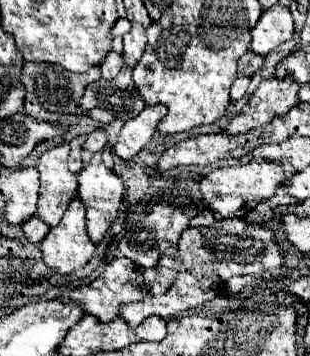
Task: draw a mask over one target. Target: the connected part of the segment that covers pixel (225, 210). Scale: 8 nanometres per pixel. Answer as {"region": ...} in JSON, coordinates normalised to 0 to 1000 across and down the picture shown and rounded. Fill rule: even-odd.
{"region":[[[806,455],[794,466],[755,466],[755,472],[703,472],[652,500],[652,562],[684,590],[697,618],[729,612],[787,612],[813,584],[826,584],[839,567],[877,556],[916,511],[916,472],[884,455]]]}

